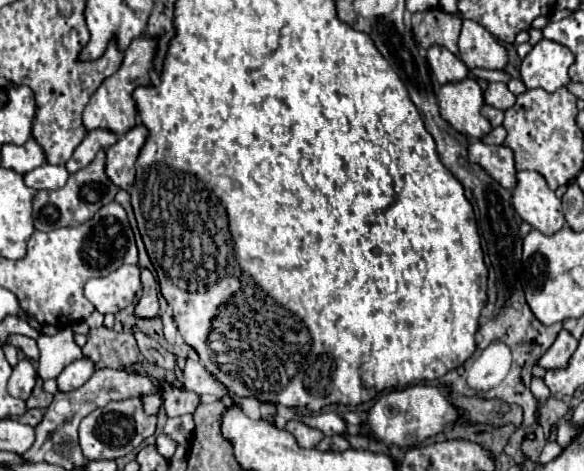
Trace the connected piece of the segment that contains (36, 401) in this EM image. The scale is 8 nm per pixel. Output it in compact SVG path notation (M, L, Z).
M39 377L39 379L37 379L37 385L35 385L33 393L31 393L31 397L27 399L27 405L29 405L29 407L49 407L51 401L53 401L53 395L43 391L43 379Z

